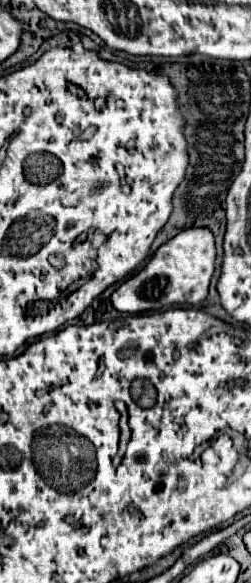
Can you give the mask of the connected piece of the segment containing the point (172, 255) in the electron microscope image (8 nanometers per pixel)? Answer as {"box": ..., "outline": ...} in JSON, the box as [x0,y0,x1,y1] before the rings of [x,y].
{"box":[111,227,215,313],"outline":[[[189,227],[169,239],[155,251],[151,261],[131,279],[123,281],[111,295],[113,307],[123,313],[165,311],[171,305],[197,305],[201,303],[215,273],[215,235],[205,227]]]}

